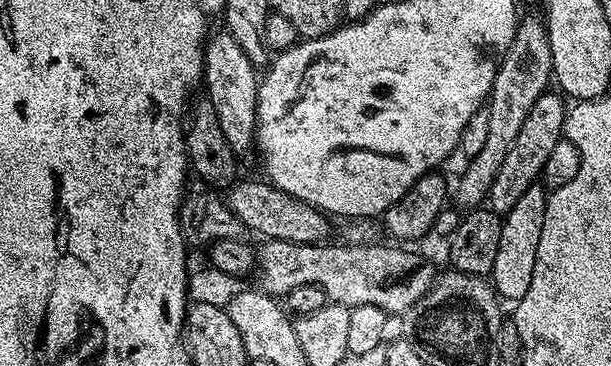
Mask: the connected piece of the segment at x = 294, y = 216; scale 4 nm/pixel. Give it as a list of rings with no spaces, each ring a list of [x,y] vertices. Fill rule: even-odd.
[[[242,177],[224,191],[226,207],[232,209],[247,232],[255,231],[263,240],[283,239],[293,243],[321,243],[331,238],[331,220],[317,207],[292,197],[269,181],[261,182]]]

